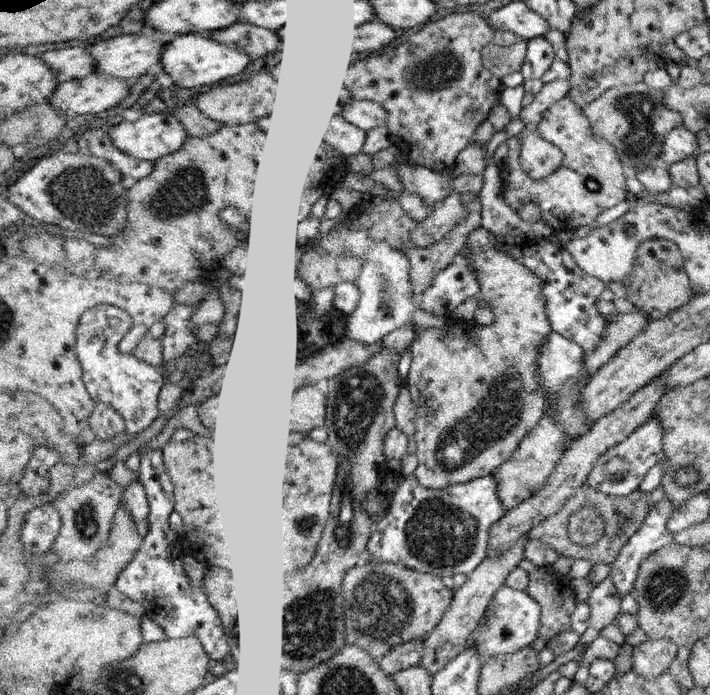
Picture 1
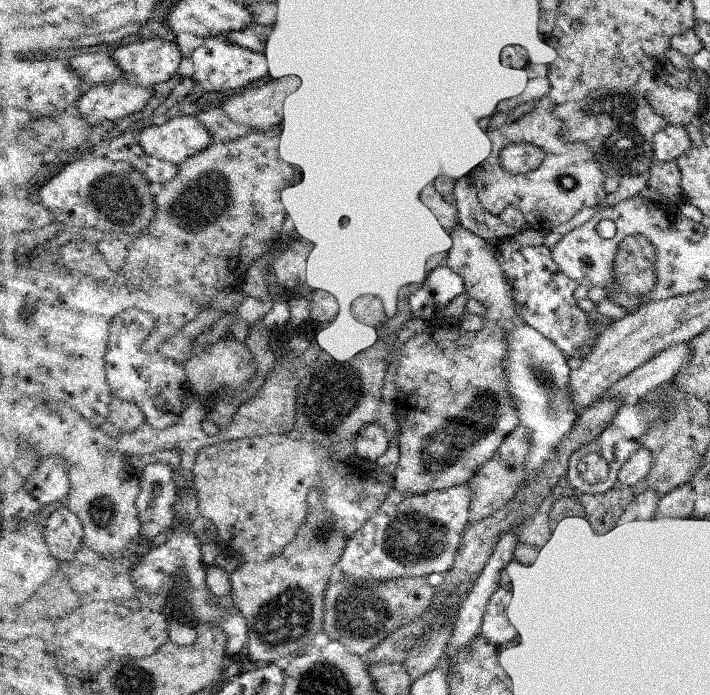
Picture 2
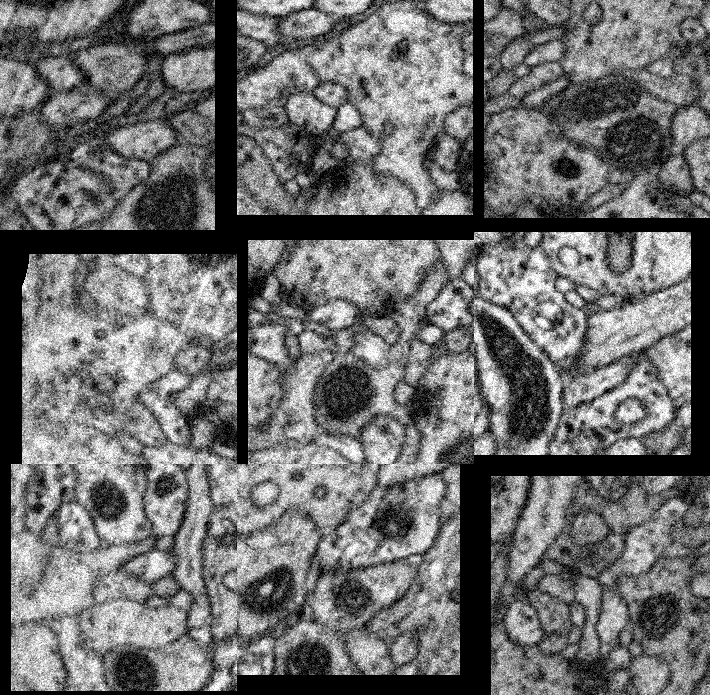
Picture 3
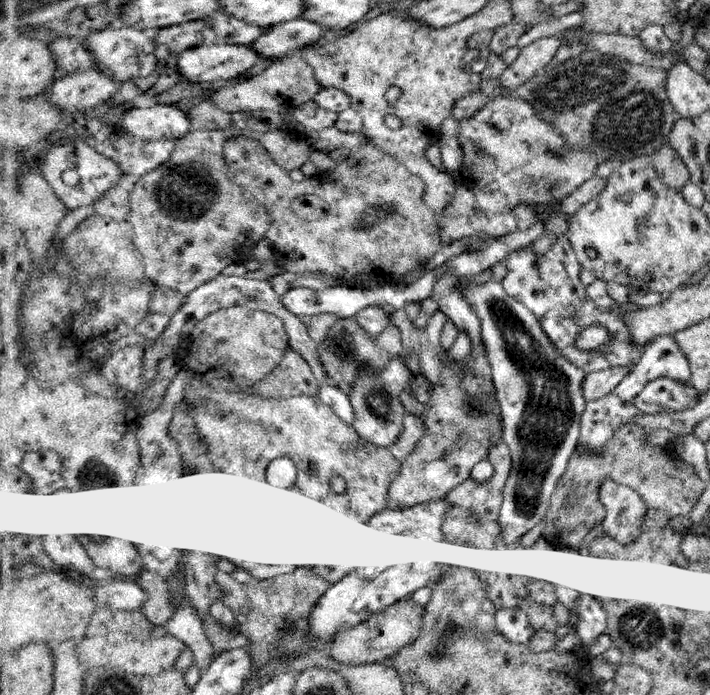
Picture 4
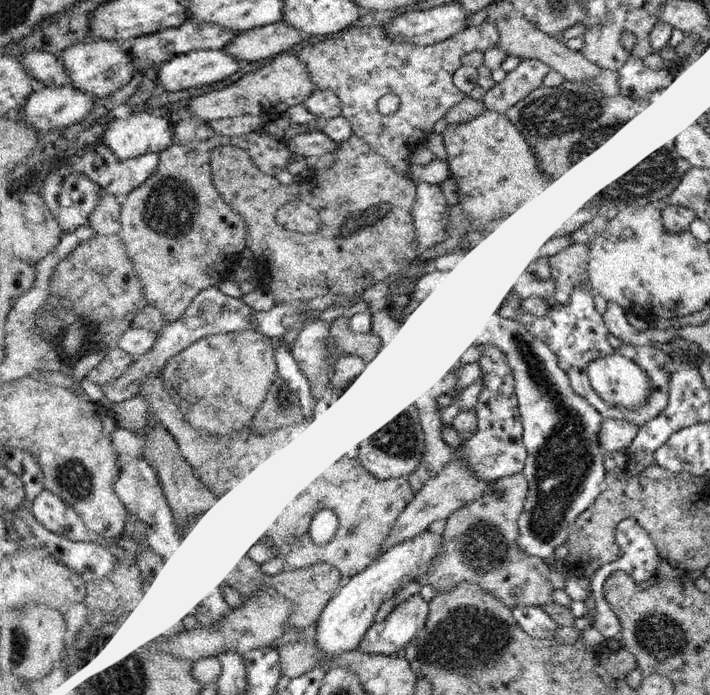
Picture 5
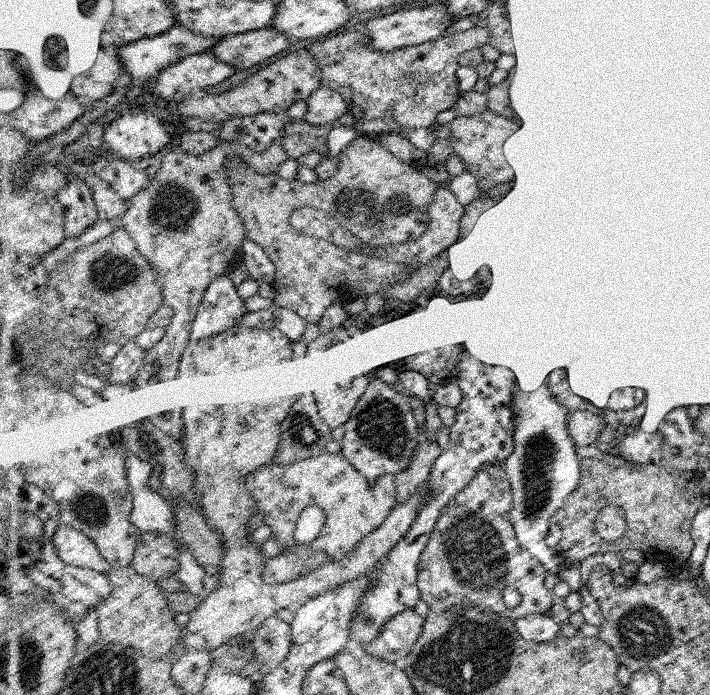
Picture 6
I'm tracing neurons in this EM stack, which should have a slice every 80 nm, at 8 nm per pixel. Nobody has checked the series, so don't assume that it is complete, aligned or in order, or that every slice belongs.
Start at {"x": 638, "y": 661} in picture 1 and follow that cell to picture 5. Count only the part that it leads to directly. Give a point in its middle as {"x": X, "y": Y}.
{"x": 657, "y": 692}

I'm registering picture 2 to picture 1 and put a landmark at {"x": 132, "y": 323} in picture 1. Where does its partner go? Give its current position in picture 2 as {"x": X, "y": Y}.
{"x": 159, "y": 324}

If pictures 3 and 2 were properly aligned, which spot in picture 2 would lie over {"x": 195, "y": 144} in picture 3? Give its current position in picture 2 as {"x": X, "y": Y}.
{"x": 217, "y": 146}

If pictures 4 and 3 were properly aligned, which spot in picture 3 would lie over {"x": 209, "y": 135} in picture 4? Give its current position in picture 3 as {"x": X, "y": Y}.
{"x": 185, "y": 153}

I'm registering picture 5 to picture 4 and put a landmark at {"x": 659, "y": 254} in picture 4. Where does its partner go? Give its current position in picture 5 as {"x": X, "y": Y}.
{"x": 670, "y": 282}

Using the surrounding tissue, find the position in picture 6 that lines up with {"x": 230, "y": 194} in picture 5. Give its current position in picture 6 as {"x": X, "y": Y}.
{"x": 238, "y": 195}

